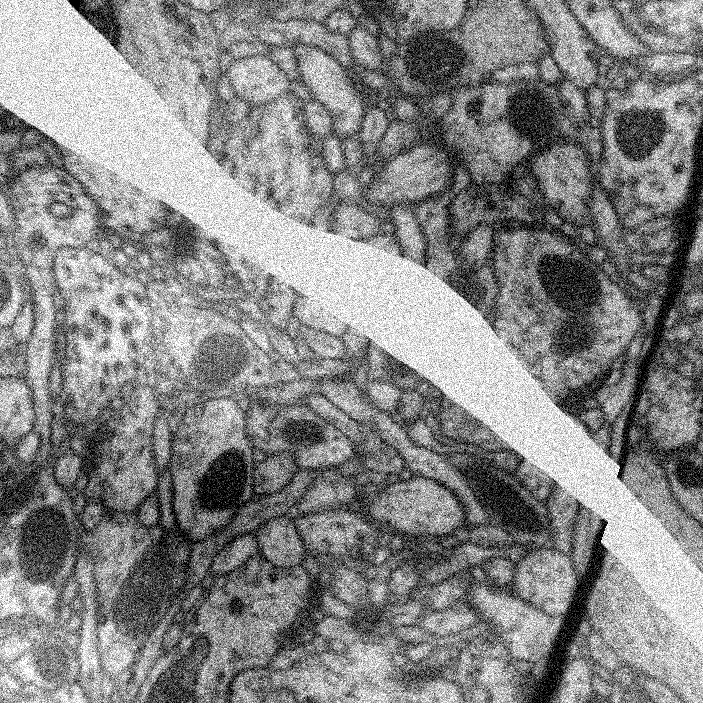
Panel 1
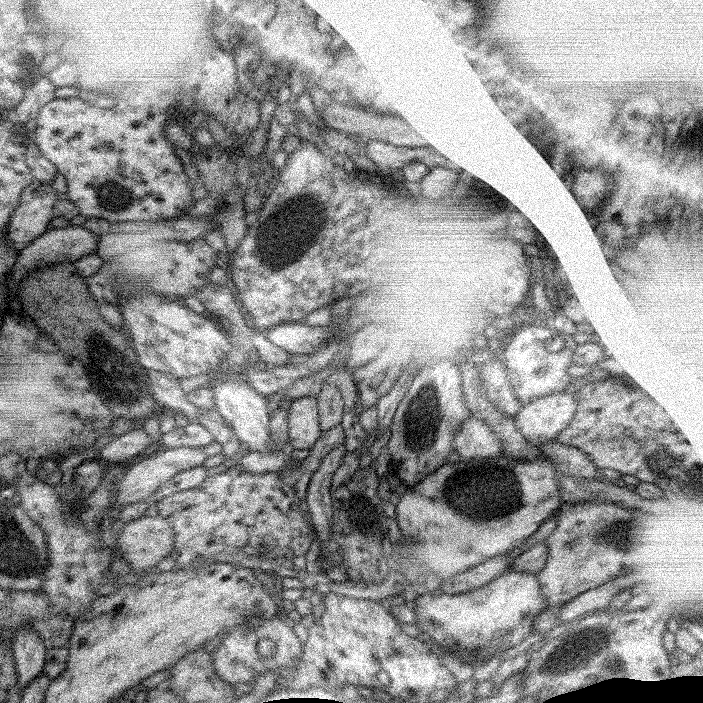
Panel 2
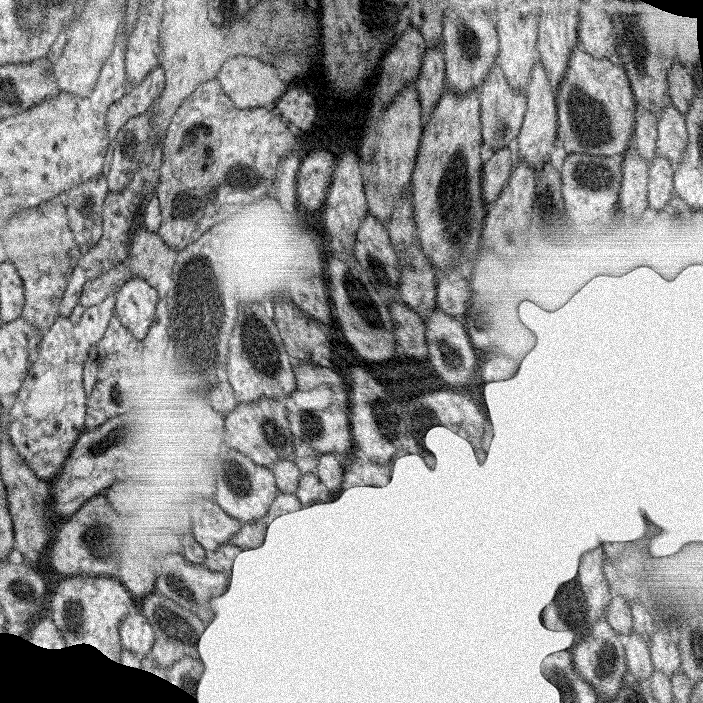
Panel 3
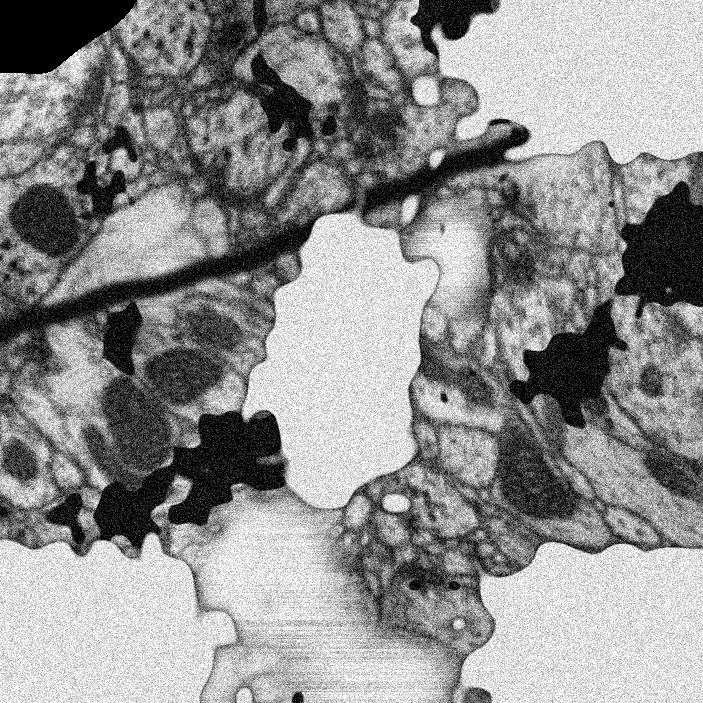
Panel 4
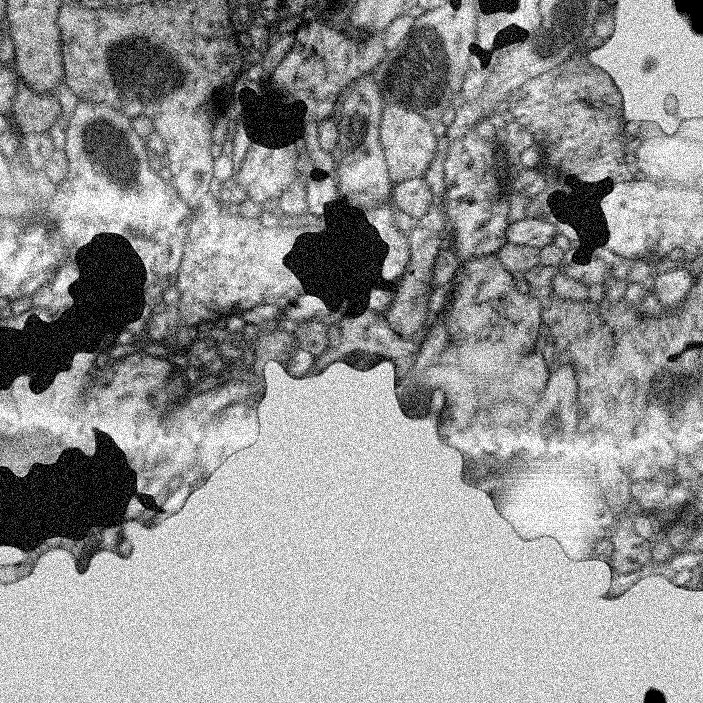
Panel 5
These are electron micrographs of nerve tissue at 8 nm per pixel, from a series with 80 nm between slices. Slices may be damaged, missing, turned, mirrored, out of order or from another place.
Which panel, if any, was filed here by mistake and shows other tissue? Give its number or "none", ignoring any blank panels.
3

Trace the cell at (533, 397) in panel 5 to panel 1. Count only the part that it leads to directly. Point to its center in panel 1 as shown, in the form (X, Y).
(278, 539)

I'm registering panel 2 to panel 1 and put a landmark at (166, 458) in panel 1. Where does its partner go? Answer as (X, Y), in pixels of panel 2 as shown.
(473, 570)

